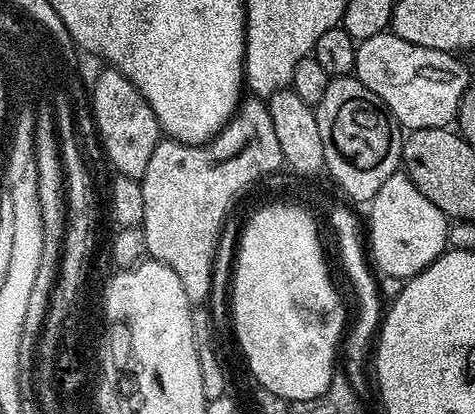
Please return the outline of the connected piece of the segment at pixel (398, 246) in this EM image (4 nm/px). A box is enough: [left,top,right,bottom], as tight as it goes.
[366,173,450,281]

